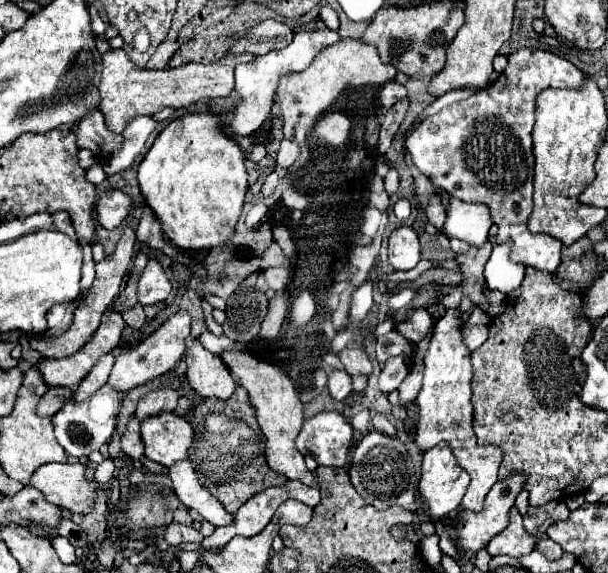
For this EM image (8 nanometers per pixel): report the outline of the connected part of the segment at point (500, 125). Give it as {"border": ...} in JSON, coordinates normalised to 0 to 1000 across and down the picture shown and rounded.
{"border":[[[854,84],[837,98],[837,112],[831,126],[801,154],[781,161],[768,175],[748,178],[732,185],[712,202],[686,213],[666,244],[666,258],[676,269],[683,290],[725,332],[738,335],[745,346],[765,353],[794,353],[808,363],[808,377],[821,394],[817,419],[840,426],[837,450],[844,457],[887,468],[893,475],[913,478],[923,461],[923,433],[926,422],[913,419],[900,408],[877,408],[867,396],[863,368],[877,366],[877,265],[873,265],[873,227],[877,227],[877,188],[880,168],[910,150],[910,154],[939,154],[956,150],[959,126],[949,122],[933,101],[916,98],[900,87],[877,87],[877,84]]]}

